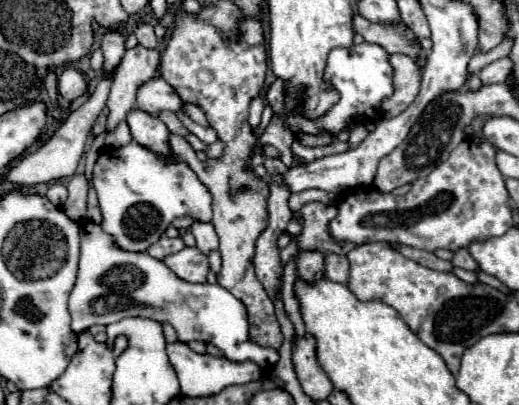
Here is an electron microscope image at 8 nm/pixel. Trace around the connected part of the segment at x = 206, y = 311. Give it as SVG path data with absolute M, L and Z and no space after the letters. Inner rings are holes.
M86 220L80 228L82 232L82 252L80 252L80 268L74 290L70 292L68 310L72 316L72 330L82 332L94 324L112 324L128 316L152 318L156 322L170 322L180 342L202 340L218 346L228 360L242 362L252 360L260 368L268 368L278 362L278 352L262 348L258 344L250 344L246 340L248 334L248 312L246 306L232 296L226 288L218 284L190 284L162 264L162 260L152 258L146 252L128 252L116 246L116 240L106 234L100 224ZM114 270L114 284L134 284L132 292L114 290L104 284L108 272Z

